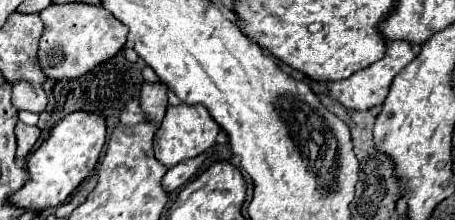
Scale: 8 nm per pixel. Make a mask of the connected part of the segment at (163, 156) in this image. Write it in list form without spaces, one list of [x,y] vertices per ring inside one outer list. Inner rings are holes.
[[[181,103],[177,107],[169,107],[165,119],[159,125],[159,131],[155,133],[155,141],[153,141],[155,159],[165,167],[173,167],[185,159],[197,157],[215,145],[215,137],[219,131],[221,127],[211,119],[211,115],[203,105]]]

